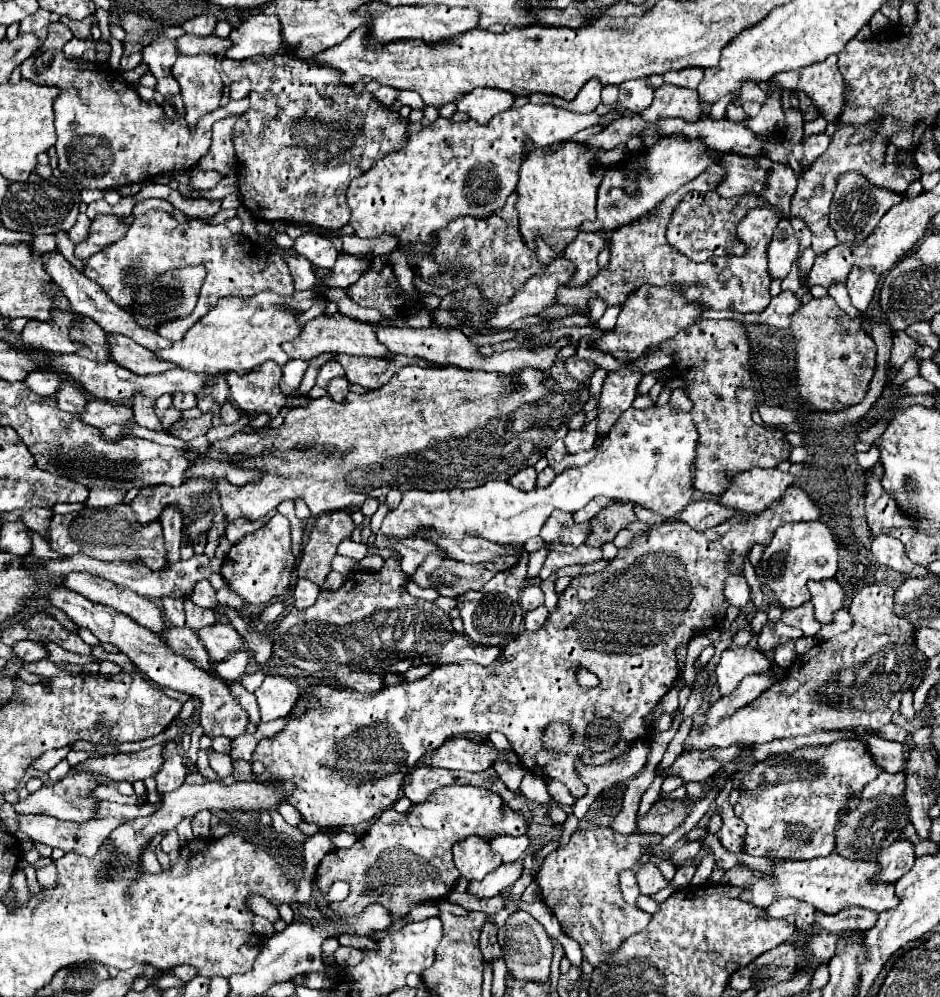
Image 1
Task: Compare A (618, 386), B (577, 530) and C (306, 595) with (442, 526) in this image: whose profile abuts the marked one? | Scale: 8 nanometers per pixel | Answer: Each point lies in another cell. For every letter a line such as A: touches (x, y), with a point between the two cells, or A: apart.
A: touches (615, 422)
B: touches (550, 515)
C: apart

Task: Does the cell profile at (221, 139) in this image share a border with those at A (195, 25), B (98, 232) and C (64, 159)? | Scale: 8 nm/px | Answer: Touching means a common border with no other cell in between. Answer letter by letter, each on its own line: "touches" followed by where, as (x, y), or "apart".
A: apart
B: apart
C: touches (211, 137)

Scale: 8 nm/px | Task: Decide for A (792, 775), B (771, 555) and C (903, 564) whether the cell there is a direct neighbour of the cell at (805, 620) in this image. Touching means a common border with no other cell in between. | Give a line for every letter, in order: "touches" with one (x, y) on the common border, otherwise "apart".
A: apart
B: touches (796, 607)
C: apart

